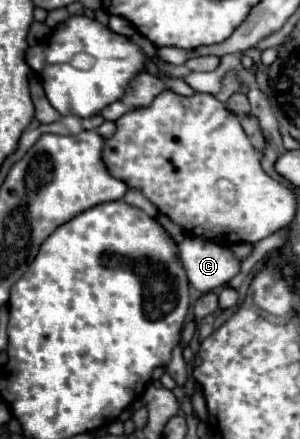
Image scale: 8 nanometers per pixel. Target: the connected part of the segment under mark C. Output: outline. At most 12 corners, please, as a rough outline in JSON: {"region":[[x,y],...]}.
{"region":[[191,236],[177,248],[189,284],[217,290],[239,272],[233,252]]}

